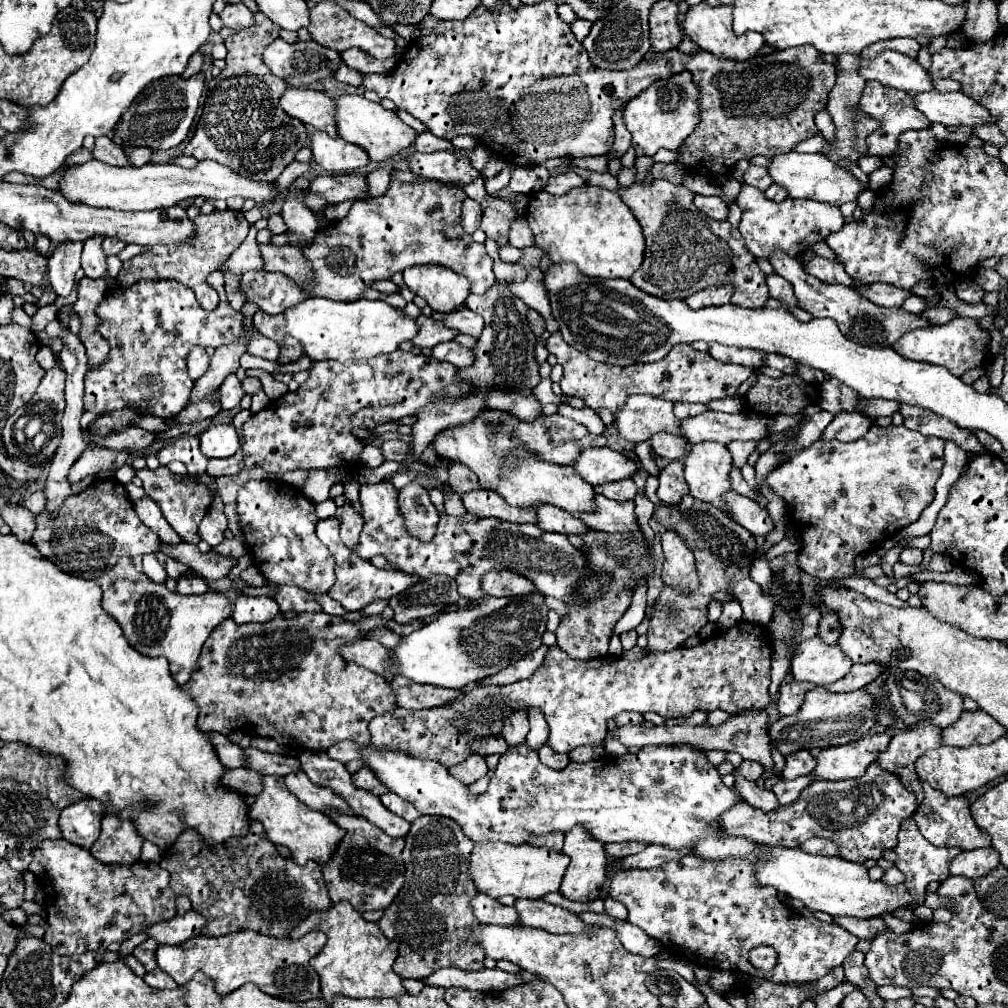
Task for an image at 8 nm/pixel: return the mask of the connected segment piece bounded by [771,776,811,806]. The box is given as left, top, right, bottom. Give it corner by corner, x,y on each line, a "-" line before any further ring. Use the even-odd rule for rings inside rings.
801,776
801,778
795,778
795,780
779,780
771,790
777,796
777,802
781,806
785,806
785,804
791,804
803,792
803,788
809,786
809,782
811,780
807,776

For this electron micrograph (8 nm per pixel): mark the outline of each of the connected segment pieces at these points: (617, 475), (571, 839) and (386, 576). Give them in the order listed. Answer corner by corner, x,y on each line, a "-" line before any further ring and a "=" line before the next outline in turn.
607,446
583,450
581,458
575,462
573,468
593,486
633,478
639,472
639,466
631,458
=
575,826
565,834
563,852
571,858
571,864
563,876
559,894
573,902
593,902
605,886
605,846
593,842
589,834
=
327,518
327,520
319,520
317,524
317,538
323,542
332,553
336,562
336,577
333,588
329,590
329,596
337,602
341,602
341,606
345,610
361,610
363,606
367,606
369,602
377,600
377,598
391,598
401,594
403,590
407,590
409,586
417,584
421,578
415,574
407,574
395,568
377,568
371,562
359,558
353,550
349,550
339,538
339,520
337,518

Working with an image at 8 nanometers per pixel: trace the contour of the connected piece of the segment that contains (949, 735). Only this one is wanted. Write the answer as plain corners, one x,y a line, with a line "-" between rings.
983,710
965,712
961,718
941,732
941,744
953,748
969,748
973,744
991,744
1005,736
1005,728

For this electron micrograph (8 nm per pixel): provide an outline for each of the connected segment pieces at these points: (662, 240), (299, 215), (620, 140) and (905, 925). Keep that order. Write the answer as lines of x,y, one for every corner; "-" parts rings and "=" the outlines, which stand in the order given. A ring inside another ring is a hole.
637,180
629,188
621,188
619,194
621,194
623,202
631,208
637,222
641,224
643,236
647,242
645,260
641,264
641,270
637,270
631,276
631,282
639,290
643,290
651,296
657,296
657,298
671,300
671,298
689,298
691,294
707,288
713,282
729,282
735,286
733,304
743,306
743,308
763,308
765,306
765,302
769,298
765,274
759,270
753,254
749,254
745,250
741,234
727,220
717,222
717,220
711,220
709,216
701,214
701,210
697,210
693,206
691,190
687,190
685,186
673,186
671,182
665,182
665,180
655,180
651,186
643,186
=
295,196
293,198
287,198
283,202
283,210
281,210
281,216
283,216
283,222
287,226
287,240
291,246
297,246
297,248
307,248
315,234
317,234
317,222
319,218
305,210
301,206
301,198
=
623,108
617,110
615,114
615,144
613,144
613,150
609,152
609,156
615,156
615,158
621,158
629,146
631,146
631,134
627,132
625,124
623,124
=
893,914
891,916
885,916
883,918
885,920
885,924
895,932
895,934
905,934
905,932
909,932
911,928
913,928
913,924
909,922
903,922
903,920
899,920
899,918
895,918

